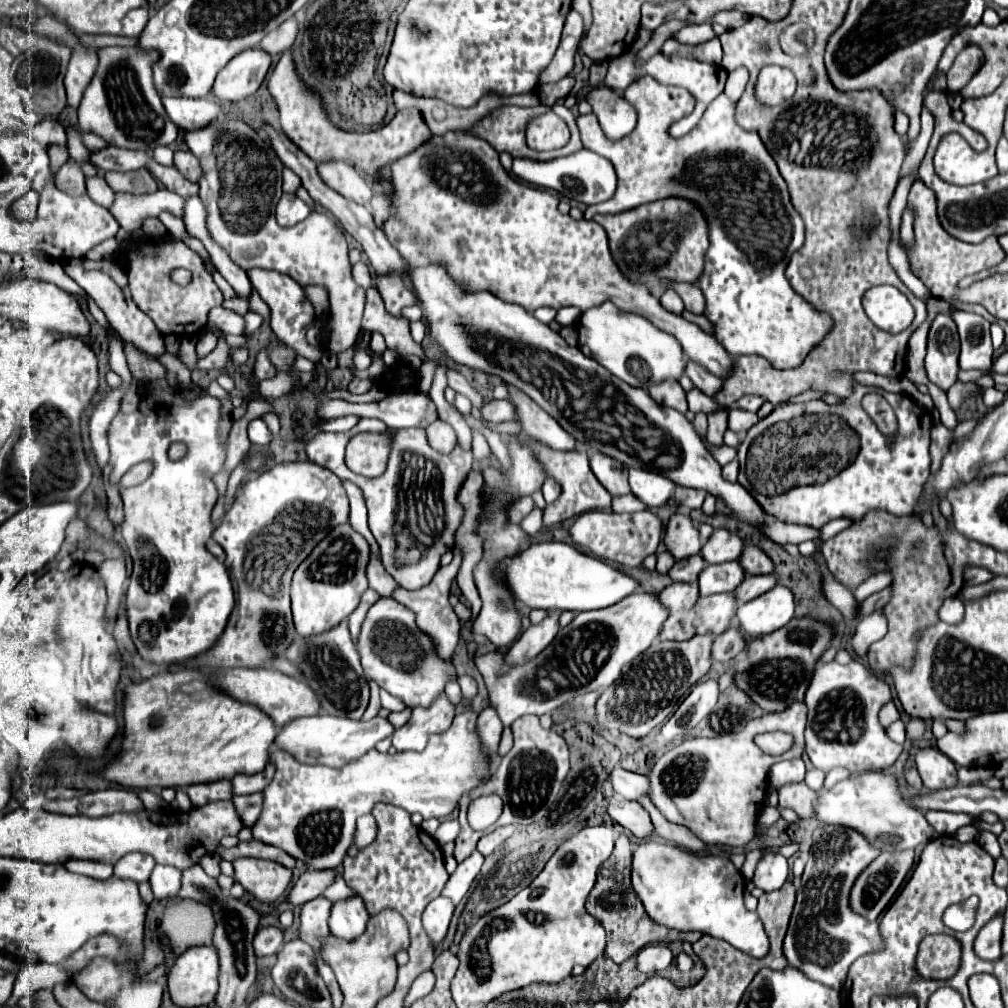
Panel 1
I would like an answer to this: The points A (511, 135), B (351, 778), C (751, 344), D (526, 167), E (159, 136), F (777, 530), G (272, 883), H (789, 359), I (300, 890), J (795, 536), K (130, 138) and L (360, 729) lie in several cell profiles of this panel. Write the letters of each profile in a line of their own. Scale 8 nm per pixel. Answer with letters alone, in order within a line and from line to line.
A
B
C H
D
E K
F J
G
I
L

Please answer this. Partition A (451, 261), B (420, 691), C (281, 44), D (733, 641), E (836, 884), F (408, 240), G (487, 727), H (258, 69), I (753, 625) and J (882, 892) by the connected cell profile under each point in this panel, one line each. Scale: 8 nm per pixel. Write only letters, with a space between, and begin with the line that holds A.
A F
B
C
D
E
G
H
I
J

